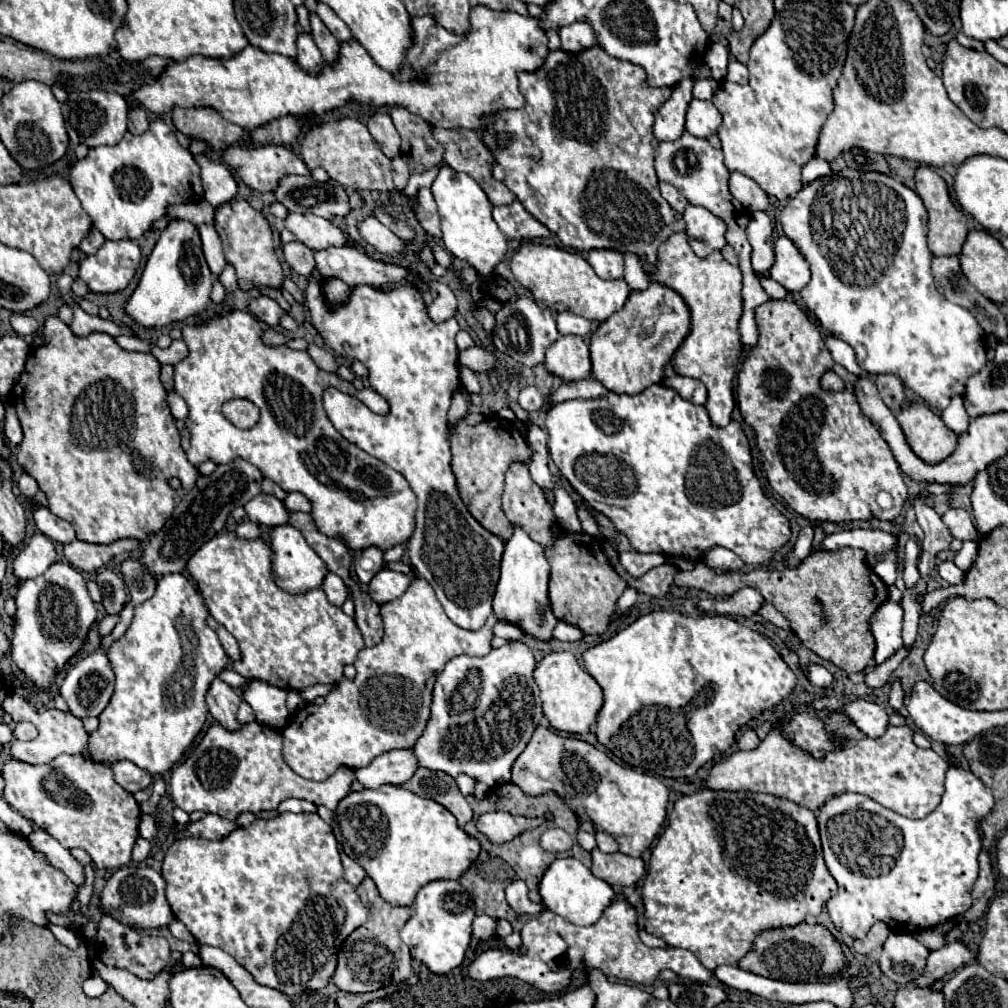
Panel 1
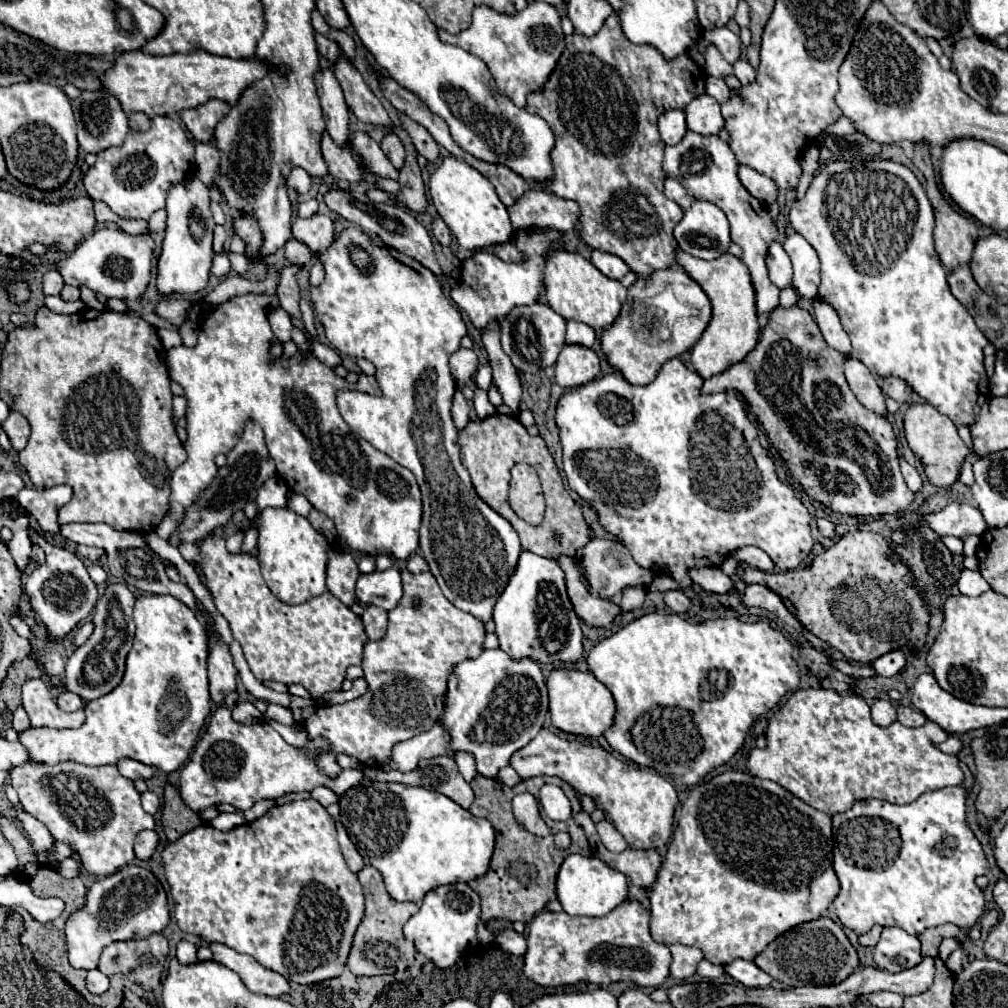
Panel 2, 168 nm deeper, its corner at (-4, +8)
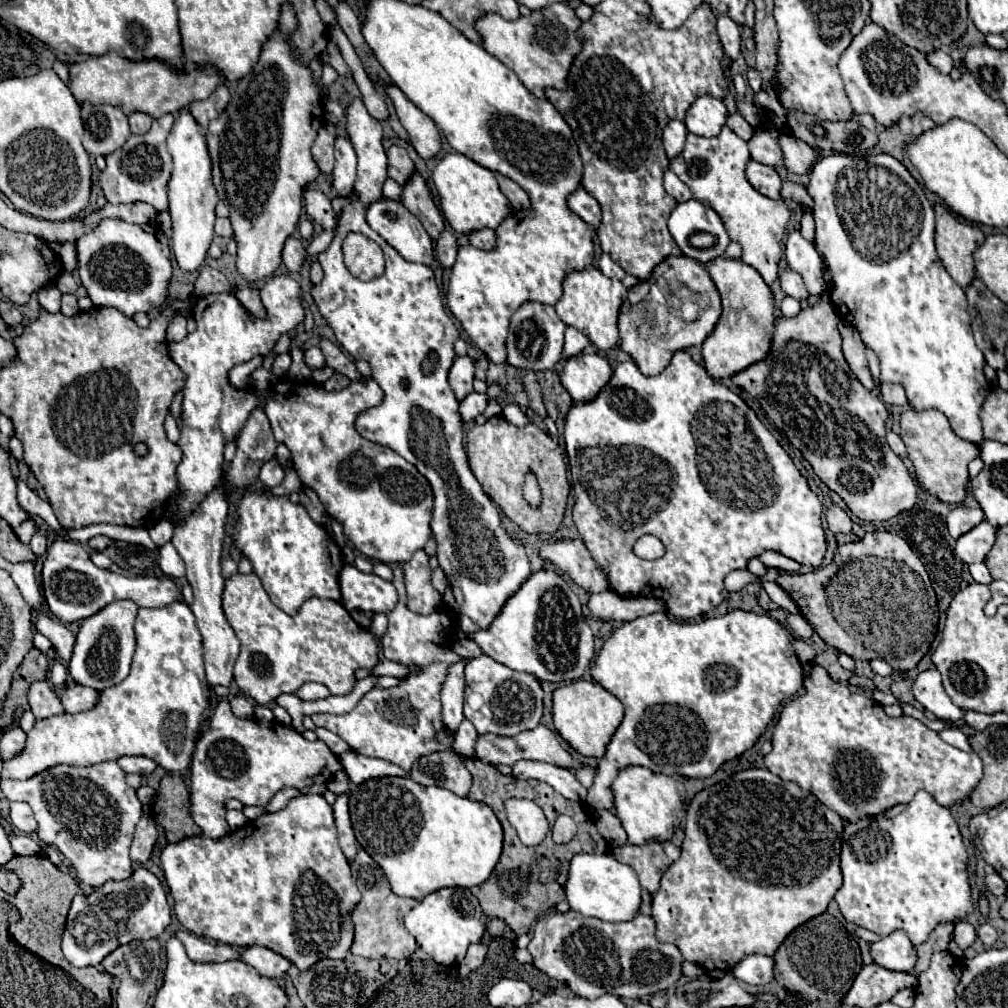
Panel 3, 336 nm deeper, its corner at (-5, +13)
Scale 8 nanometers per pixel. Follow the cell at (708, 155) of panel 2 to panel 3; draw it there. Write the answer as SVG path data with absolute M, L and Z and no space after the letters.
M723 127L715 137L699 137L689 133L683 151L671 159L671 169L685 185L689 185L697 201L713 207L719 213L729 237L743 247L741 259L757 269L763 281L771 287L777 281L779 261L783 257L785 225L791 213L785 201L769 199L749 185L745 177L745 165L749 159L751 155L747 143L729 127Z

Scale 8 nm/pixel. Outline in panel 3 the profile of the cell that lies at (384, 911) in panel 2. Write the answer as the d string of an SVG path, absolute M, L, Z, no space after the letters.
M359 847L355 861L351 863L351 873L353 873L353 879L355 879L361 895L363 895L353 911L355 941L353 941L351 953L367 957L367 959L397 959L397 961L409 959L415 953L417 943L415 943L415 937L405 929L403 915L409 909L413 909L419 901L397 897L391 891L383 869L361 847Z

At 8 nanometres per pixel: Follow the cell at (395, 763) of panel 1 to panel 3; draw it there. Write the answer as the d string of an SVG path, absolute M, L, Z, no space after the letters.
M465 661L451 665L449 675L443 683L441 701L443 701L443 727L449 735L455 735L457 727L463 721L463 691L465 691L465 677L463 677Z

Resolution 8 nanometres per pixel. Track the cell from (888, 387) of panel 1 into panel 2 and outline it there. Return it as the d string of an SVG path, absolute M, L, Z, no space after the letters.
M886 378L882 384L882 392L888 394L890 398L894 398L898 404L904 404L908 400L906 394L906 382L900 378Z

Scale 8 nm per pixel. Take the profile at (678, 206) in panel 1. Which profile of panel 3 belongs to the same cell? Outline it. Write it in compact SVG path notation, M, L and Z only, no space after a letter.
M665 171L665 191L669 195L673 195L677 199L677 203L685 203L691 199L689 187L673 171Z

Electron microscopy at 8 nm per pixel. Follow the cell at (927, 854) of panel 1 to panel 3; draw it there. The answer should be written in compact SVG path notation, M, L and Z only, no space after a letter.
M919 791L909 803L895 805L881 813L881 817L865 817L855 823L845 821L841 847L841 873L843 885L835 895L843 917L857 927L865 927L879 937L895 929L903 929L913 945L927 941L929 933L941 921L961 921L973 913L973 897L969 885L969 855L961 839L955 817L949 807L937 805L931 793Z

